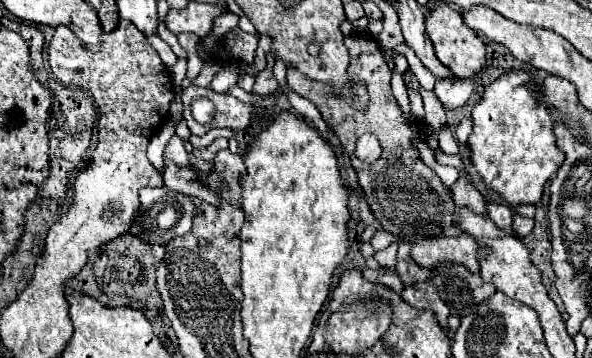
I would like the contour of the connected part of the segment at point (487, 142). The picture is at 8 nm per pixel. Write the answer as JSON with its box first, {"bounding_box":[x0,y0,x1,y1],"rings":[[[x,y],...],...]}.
{"bounding_box":[469,70,563,208],"rings":[[[515,70],[485,88],[483,98],[473,108],[473,134],[469,136],[469,160],[483,184],[495,190],[511,208],[537,204],[543,186],[563,162],[563,152],[555,146],[553,118],[537,96],[537,88],[527,72]]]}

